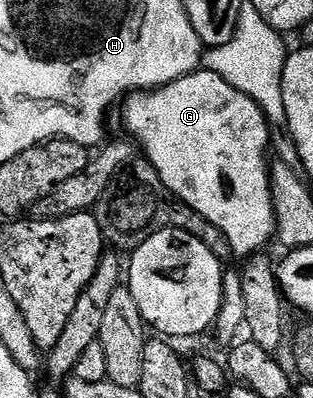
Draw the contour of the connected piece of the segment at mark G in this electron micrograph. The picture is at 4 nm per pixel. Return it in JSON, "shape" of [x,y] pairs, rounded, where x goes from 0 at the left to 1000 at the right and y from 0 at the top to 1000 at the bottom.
{"shape":[[[629,176],[514,221],[425,231],[393,261],[396,322],[412,332],[399,334],[431,354],[492,427],[505,427],[530,470],[581,497],[594,518],[633,528],[658,558],[684,558],[684,568],[722,588],[722,608],[735,608],[757,646],[789,648],[853,626],[843,621],[882,580],[856,445],[863,324],[812,246],[786,246],[773,226],[748,226],[748,216],[735,216],[722,196],[696,196],[696,186]]]}

